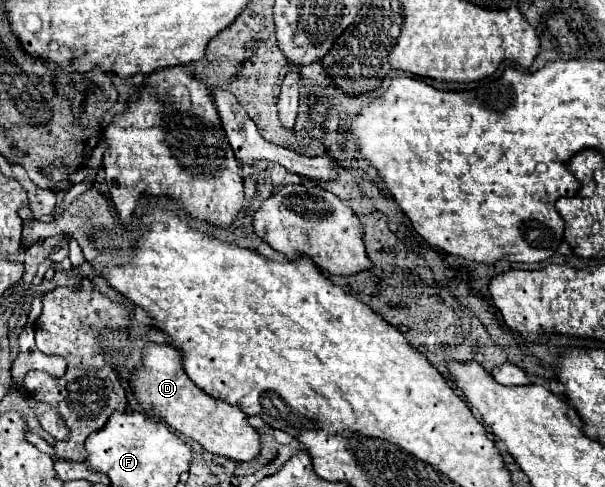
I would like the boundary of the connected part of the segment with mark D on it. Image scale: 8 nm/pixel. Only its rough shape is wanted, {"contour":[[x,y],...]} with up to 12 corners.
{"contour":[[146,344],[130,388],[204,450],[248,462],[248,416],[200,390],[166,344]]}

